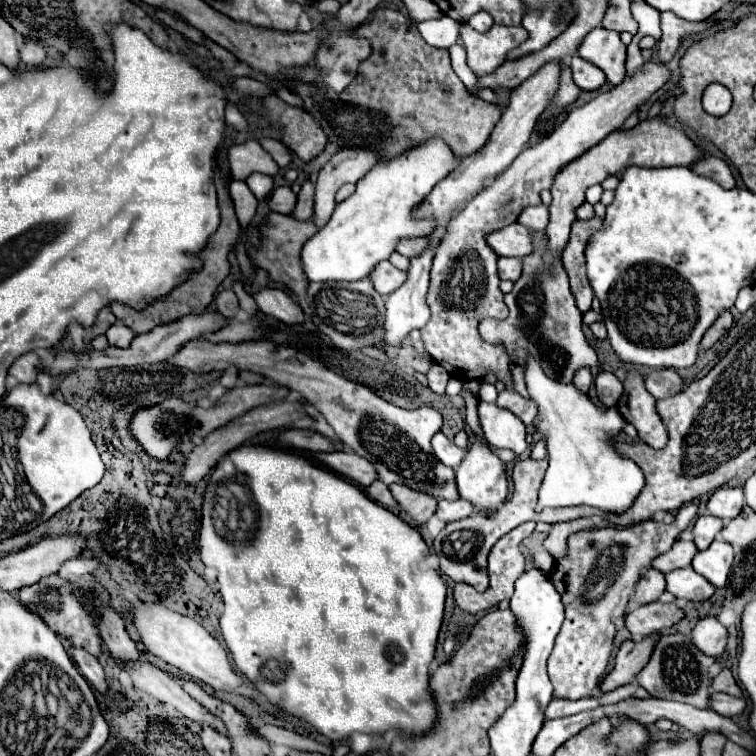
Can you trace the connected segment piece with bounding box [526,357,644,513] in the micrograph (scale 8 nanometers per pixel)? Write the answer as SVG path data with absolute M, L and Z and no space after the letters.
M528 357L526 385L530 399L538 403L536 429L546 437L550 457L548 471L540 485L540 505L590 505L606 513L624 513L642 491L644 477L634 461L620 457L610 443L626 425L618 409L600 409L572 383L564 385L548 379L534 357Z

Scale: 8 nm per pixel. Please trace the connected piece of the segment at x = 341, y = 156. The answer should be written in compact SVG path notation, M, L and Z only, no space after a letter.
M344 147L340 149L318 173L316 181L316 201L314 201L314 223L318 227L326 225L336 201L334 195L344 183L358 183L376 163L380 153L366 147Z

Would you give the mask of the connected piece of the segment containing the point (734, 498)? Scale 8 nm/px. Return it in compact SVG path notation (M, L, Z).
M720 487L712 493L708 501L708 513L714 517L720 517L724 521L730 521L740 515L744 507L744 493L742 489L730 489L730 487Z

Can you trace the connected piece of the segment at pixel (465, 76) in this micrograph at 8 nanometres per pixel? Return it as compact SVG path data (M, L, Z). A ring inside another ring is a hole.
M454 45L450 47L450 59L452 59L452 69L454 73L464 81L464 85L470 89L476 85L476 75L472 73L472 69L466 65L466 51L462 45Z

